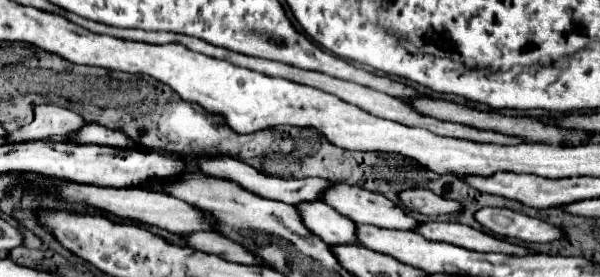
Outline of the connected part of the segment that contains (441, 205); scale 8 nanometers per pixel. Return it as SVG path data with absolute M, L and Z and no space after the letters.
M428 189L402 191L400 199L410 211L418 211L424 215L446 215L446 213L458 211L458 203L454 203L450 199L442 199Z

